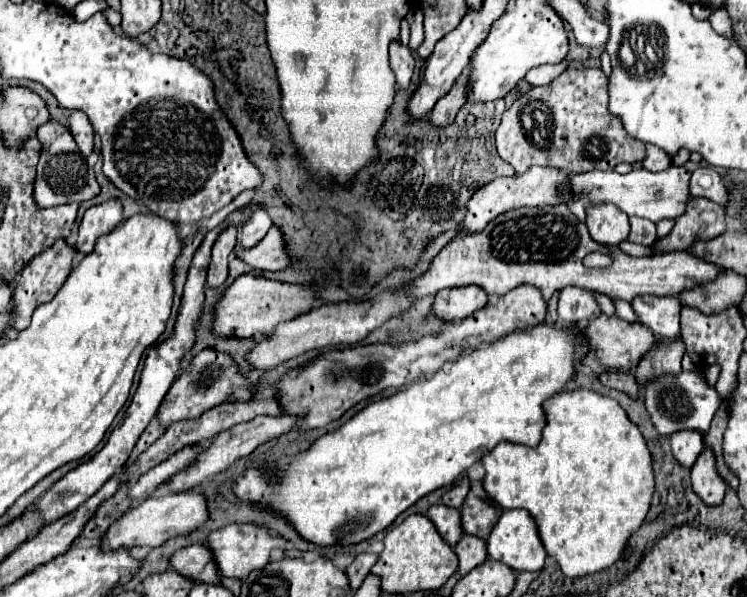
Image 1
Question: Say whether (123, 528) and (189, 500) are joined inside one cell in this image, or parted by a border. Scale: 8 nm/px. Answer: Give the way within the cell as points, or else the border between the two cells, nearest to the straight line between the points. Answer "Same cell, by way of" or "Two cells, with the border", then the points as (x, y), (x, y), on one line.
Same cell, by way of (153, 525)

